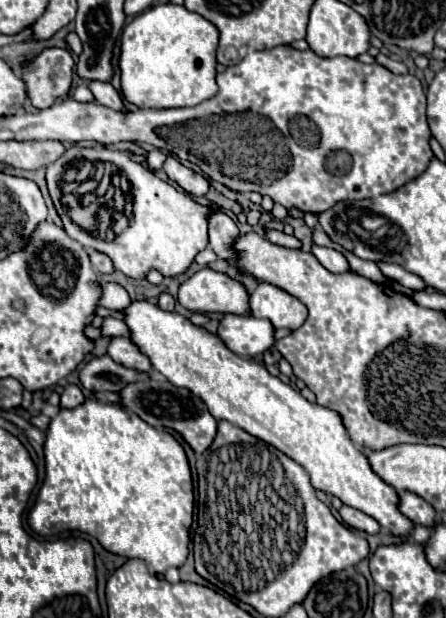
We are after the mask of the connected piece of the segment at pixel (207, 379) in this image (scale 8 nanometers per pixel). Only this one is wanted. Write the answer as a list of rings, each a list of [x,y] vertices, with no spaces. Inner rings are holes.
[[[133,301],[121,313],[129,327],[131,343],[149,357],[153,369],[173,385],[185,387],[201,397],[217,421],[225,419],[277,447],[305,467],[315,489],[335,495],[345,505],[373,517],[393,537],[411,535],[413,523],[397,509],[397,491],[371,471],[363,451],[351,443],[339,413],[309,403],[295,387],[273,377],[265,365],[235,355],[215,333],[193,325],[179,313],[163,311],[149,301]]]

